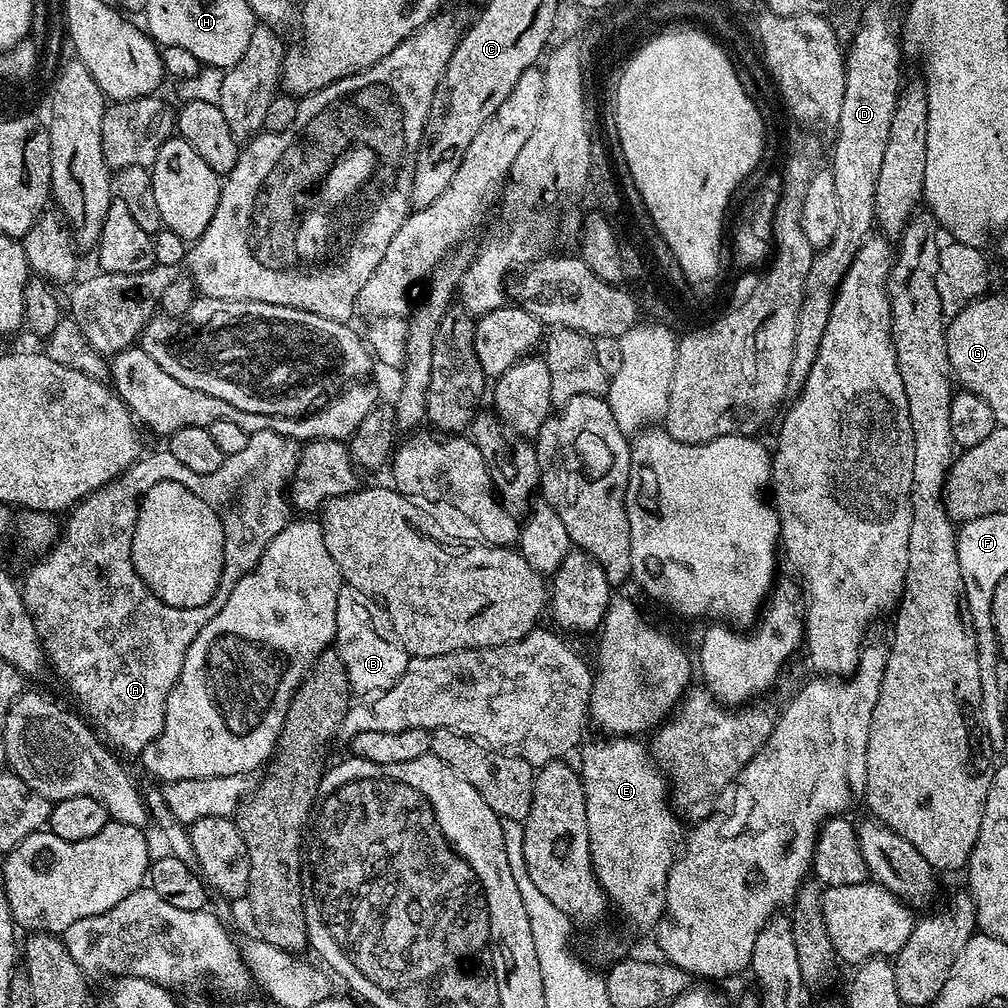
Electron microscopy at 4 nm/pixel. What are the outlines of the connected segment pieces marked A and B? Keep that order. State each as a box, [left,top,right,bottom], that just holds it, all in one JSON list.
[[22,430,301,753],[334,587,410,694]]

